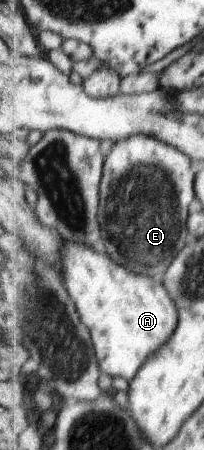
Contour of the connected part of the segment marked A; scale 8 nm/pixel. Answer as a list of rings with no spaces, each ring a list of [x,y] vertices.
[[[64,242],[65,252],[60,258],[60,270],[64,277],[64,285],[71,298],[75,301],[82,323],[90,330],[96,355],[104,374],[112,378],[123,377],[130,381],[136,376],[141,365],[156,353],[165,342],[171,340],[180,322],[180,310],[175,299],[169,294],[167,287],[151,276],[135,274],[122,264],[117,264],[107,252],[99,246],[91,246],[82,242]]]

